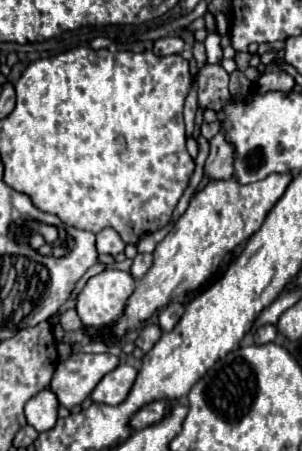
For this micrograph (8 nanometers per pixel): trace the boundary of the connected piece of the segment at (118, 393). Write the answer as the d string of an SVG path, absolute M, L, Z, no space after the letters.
M120 364L118 368L108 372L98 382L98 386L92 392L92 400L104 402L104 404L110 404L110 406L124 402L134 380L136 380L136 374L138 374L138 370L132 364Z

